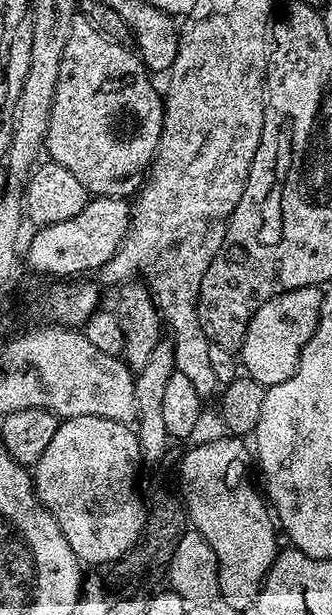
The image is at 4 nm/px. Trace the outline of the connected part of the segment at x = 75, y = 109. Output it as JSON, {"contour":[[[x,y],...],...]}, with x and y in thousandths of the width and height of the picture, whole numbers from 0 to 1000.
{"contour":[[[229,28],[214,39],[214,59],[202,59],[202,78],[190,78],[190,98],[178,104],[178,137],[166,150],[166,163],[154,169],[154,195],[142,202],[142,221],[136,223],[133,242],[148,244],[145,255],[163,263],[190,267],[202,280],[214,280],[262,306],[271,317],[295,322],[370,322],[386,324],[410,317],[425,307],[431,291],[449,281],[449,272],[461,267],[461,257],[473,252],[479,241],[479,221],[491,215],[491,189],[497,187],[497,169],[479,146],[461,141],[452,115],[440,114],[434,101],[392,76],[361,75],[286,52],[274,39],[250,28]]]}

